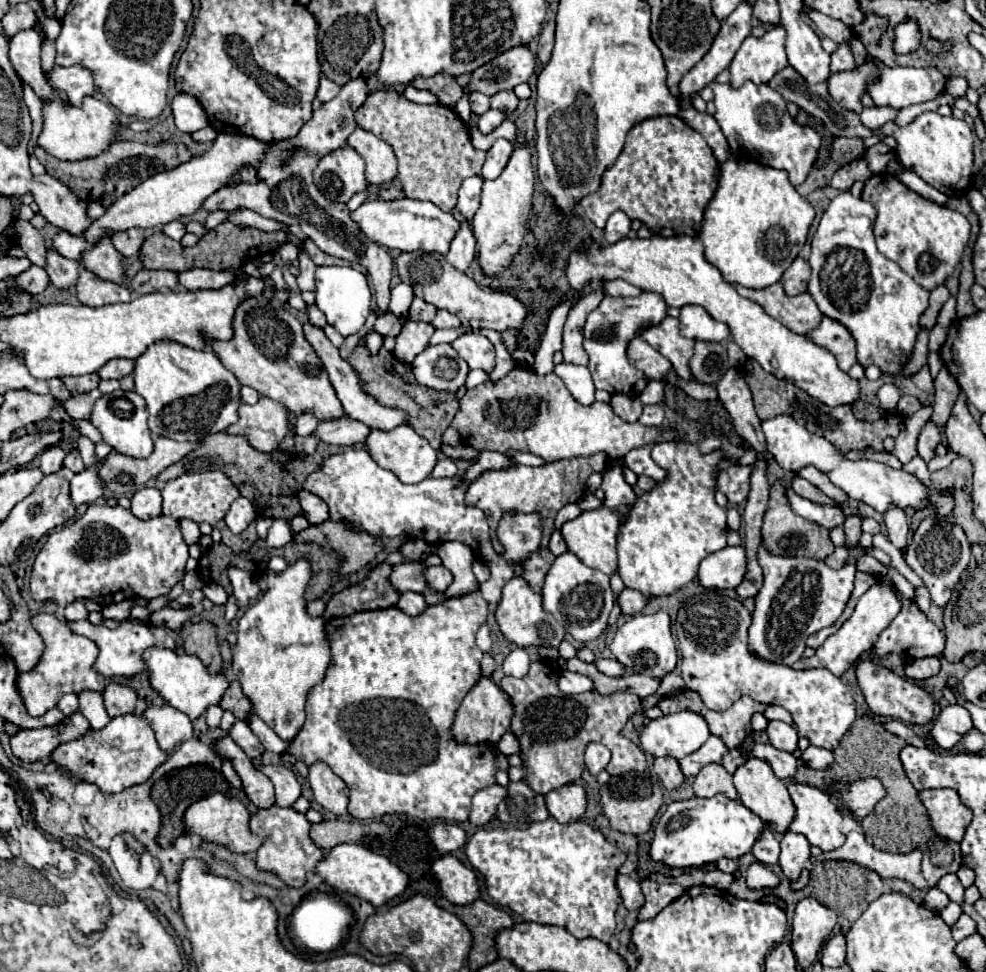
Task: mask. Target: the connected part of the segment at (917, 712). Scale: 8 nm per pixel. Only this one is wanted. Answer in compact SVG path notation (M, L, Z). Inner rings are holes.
M876 659L860 661L856 665L856 675L858 675L858 685L866 697L866 703L876 715L894 717L894 719L902 719L902 721L910 721L910 723L918 723L918 725L932 721L934 699L924 689L920 689L914 681L908 681L908 679L894 675L892 671L882 667Z

